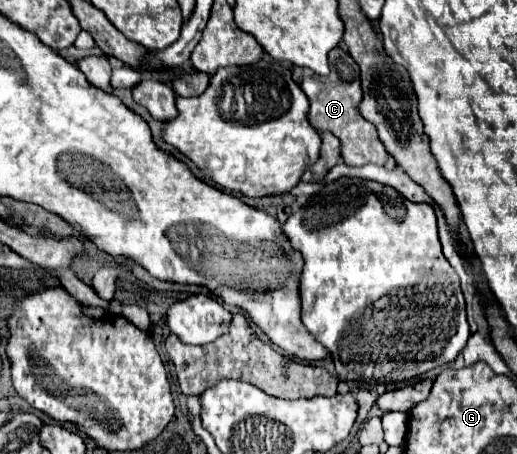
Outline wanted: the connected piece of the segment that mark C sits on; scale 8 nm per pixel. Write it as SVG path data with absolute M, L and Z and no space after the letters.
M342 47L332 49L330 57L334 57L334 63L332 63L330 75L326 75L326 77L320 77L308 69L292 67L294 81L302 87L302 91L310 99L310 115L308 115L310 125L320 133L332 133L340 139L342 159L346 165L362 167L362 165L374 163L374 165L382 165L386 169L394 169L396 159L386 151L386 147L378 139L376 127L370 121L366 121L358 111L358 105L362 101L362 85L360 85L358 73L352 79L348 79L350 75L344 73L344 67L350 63L350 57L346 55L346 51Z

